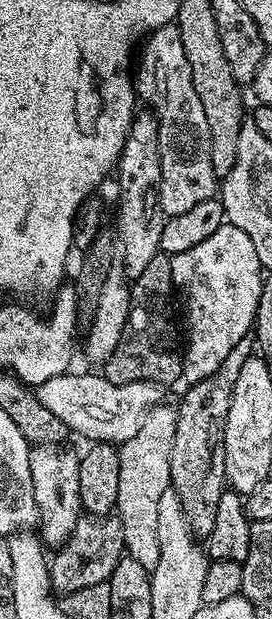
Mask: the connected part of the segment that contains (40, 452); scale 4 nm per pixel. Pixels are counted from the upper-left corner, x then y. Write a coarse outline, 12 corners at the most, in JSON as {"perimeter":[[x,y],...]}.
{"perimeter":[[31,446],[40,538],[59,548],[84,511],[79,455]]}

